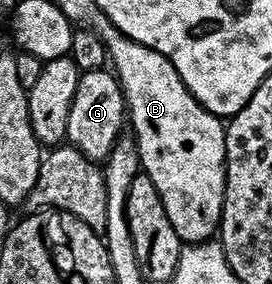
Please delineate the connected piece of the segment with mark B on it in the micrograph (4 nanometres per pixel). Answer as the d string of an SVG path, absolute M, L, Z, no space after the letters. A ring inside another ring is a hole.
M98 17L92 24L92 30L106 48L109 66L122 86L128 123L134 126L132 138L138 145L138 162L145 175L152 177L152 185L156 185L156 193L160 193L160 201L164 201L164 213L168 213L172 229L176 229L183 244L207 242L213 236L210 234L213 231L215 234L222 222L226 184L226 128L223 120L203 109L198 98L186 88L168 57L156 53L156 49L132 41L105 17Z

